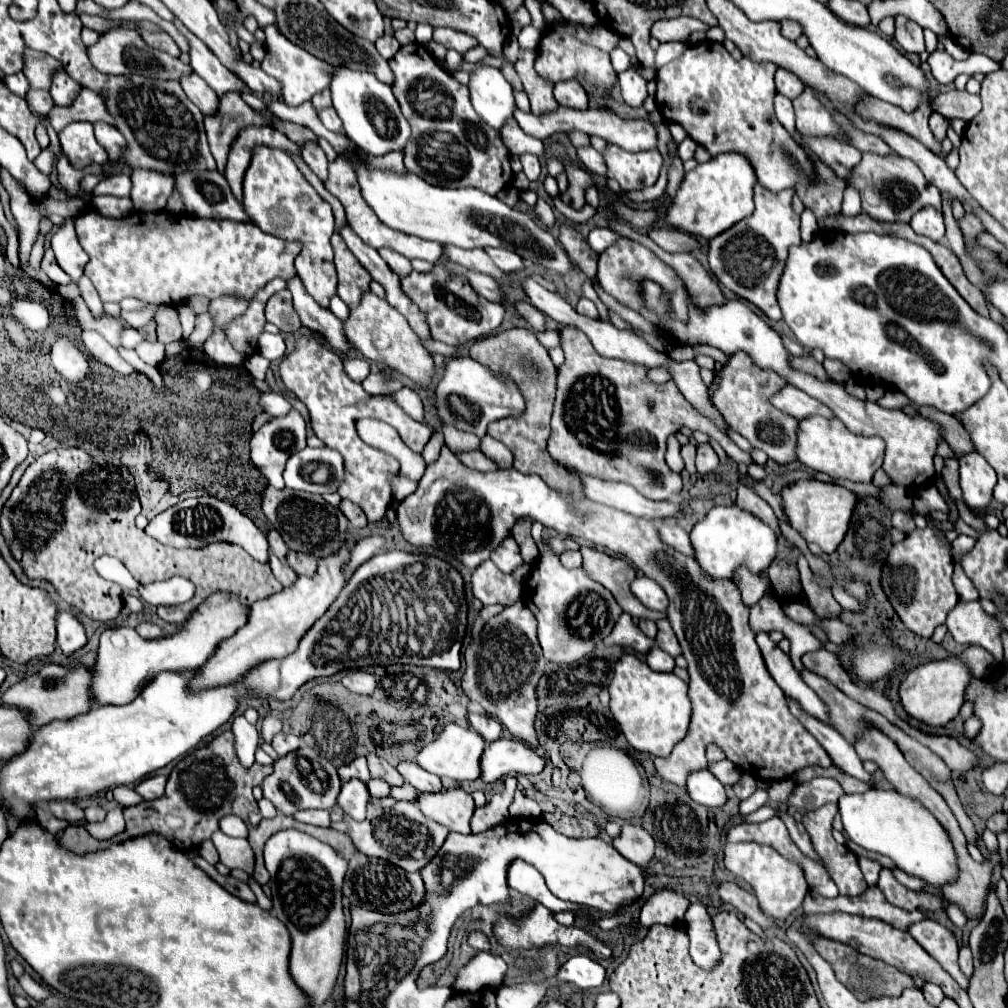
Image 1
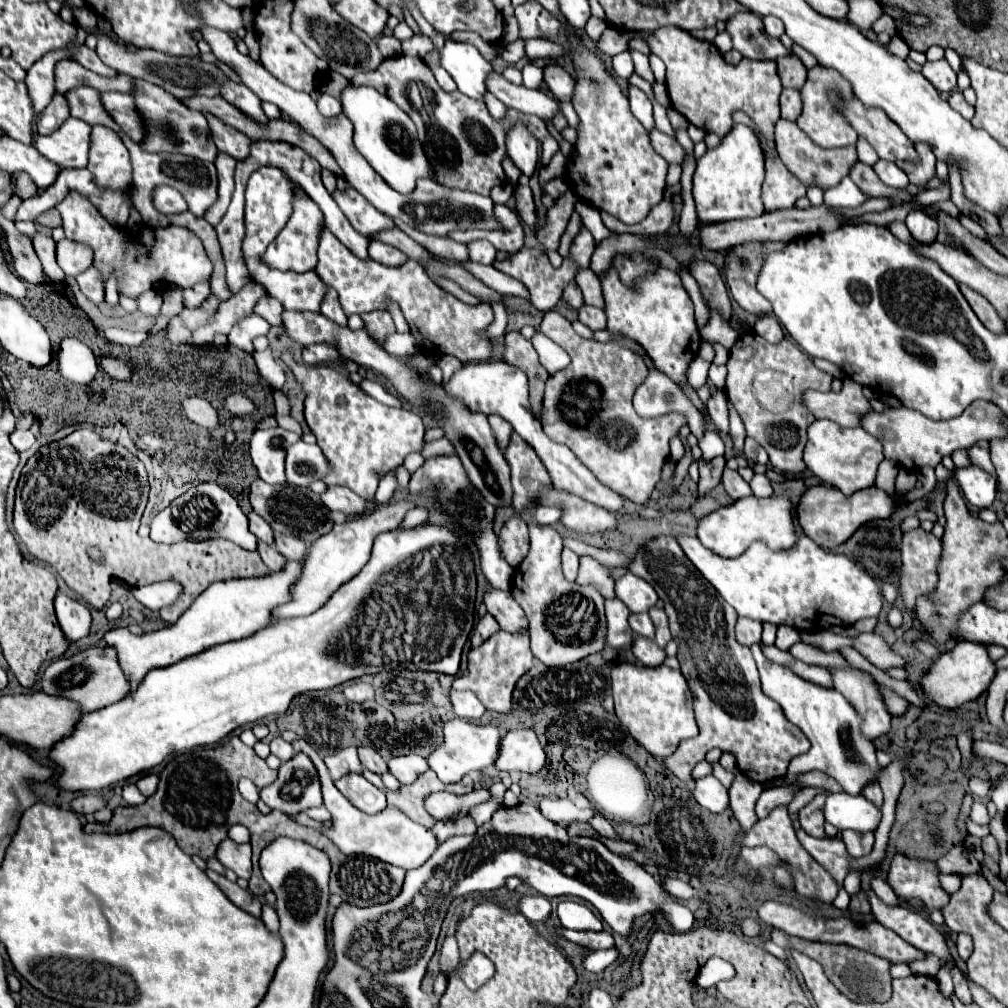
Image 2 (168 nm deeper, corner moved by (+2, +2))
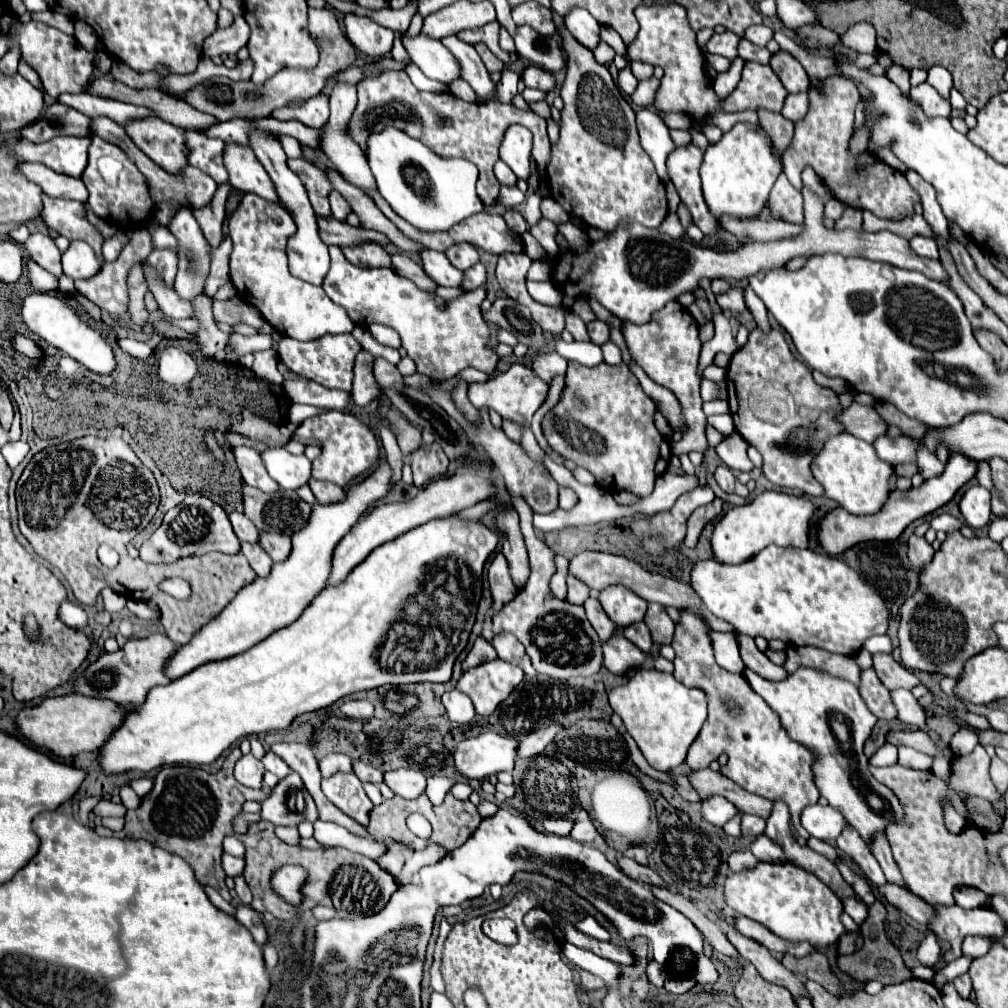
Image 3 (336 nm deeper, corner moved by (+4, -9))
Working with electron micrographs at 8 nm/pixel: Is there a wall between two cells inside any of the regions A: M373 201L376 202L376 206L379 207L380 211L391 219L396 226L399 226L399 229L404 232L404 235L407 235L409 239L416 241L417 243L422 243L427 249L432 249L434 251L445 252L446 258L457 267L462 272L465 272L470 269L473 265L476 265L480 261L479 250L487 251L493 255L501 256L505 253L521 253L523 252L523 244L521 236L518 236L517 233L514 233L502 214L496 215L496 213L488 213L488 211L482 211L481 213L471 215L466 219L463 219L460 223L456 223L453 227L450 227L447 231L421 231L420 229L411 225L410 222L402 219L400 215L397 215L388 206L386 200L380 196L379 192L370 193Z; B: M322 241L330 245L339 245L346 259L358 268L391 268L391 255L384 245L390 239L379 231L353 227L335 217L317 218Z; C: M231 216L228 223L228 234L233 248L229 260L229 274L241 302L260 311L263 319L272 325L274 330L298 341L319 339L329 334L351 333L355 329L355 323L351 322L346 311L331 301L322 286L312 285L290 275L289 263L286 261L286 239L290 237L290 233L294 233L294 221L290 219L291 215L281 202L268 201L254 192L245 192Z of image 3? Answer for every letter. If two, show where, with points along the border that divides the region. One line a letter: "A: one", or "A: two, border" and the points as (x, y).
A: two, border (479, 249), (469, 242), (457, 242), (445, 252)
B: two, border (379, 245), (365, 242), (342, 248)
C: one

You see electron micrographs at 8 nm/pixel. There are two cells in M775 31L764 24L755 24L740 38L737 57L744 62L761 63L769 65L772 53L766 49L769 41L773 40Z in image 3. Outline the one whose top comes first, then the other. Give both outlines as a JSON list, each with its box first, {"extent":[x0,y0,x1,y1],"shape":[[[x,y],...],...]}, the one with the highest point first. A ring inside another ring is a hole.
[{"extent":[743,24,775,47],"shape":[[[755,24],[749,27],[749,30],[743,35],[744,38],[749,39],[754,46],[766,47],[769,41],[773,40],[775,31],[764,24]]]},{"extent":[737,36,772,65],"shape":[[[742,36],[740,38],[737,57],[741,57],[744,62],[761,63],[762,65],[769,65],[772,58],[772,53],[766,47],[754,46],[749,39]]]}]

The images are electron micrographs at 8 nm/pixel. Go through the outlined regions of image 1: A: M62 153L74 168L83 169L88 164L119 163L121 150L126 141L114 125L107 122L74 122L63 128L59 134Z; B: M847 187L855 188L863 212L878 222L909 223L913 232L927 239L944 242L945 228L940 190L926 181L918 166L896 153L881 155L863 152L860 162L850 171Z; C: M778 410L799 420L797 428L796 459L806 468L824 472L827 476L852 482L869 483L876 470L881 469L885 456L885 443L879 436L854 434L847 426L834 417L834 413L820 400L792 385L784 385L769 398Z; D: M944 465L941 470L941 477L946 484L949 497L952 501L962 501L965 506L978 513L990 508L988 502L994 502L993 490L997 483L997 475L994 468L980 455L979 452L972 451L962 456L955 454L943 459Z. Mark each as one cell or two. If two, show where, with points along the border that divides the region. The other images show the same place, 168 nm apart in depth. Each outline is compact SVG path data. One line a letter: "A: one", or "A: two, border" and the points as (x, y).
A: two, border (93, 123), (94, 137), (108, 154), (109, 162)
B: two, border (940, 209), (934, 208), (931, 205), (922, 207), (909, 220), (909, 223)
C: two, border (833, 417), (828, 418), (815, 414), (799, 420)
D: two, border (959, 457), (958, 485), (961, 489), (962, 501)

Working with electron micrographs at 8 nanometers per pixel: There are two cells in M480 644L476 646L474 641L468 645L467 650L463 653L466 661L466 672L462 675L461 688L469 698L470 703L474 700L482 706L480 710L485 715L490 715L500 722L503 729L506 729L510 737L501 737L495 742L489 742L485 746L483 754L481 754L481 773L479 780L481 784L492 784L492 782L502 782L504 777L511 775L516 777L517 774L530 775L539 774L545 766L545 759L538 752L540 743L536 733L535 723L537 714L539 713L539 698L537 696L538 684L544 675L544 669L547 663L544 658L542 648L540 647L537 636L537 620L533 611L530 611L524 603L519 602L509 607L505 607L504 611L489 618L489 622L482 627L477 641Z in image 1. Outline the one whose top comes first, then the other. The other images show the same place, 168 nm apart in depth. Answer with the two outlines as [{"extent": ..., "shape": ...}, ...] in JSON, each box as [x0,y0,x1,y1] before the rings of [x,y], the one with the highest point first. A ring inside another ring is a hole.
[{"extent":[462,602,547,751],"shape":[[[522,602],[505,607],[504,611],[494,615],[493,618],[489,618],[489,622],[482,627],[480,635],[477,637],[478,640],[480,640],[478,646],[476,646],[477,642],[474,641],[468,645],[467,650],[463,653],[466,661],[466,672],[462,675],[462,690],[466,693],[470,703],[474,703],[474,700],[476,700],[482,706],[480,710],[485,715],[490,715],[498,720],[511,737],[538,751],[540,743],[535,728],[537,714],[539,713],[537,692],[547,660],[544,658],[538,641],[537,620],[533,611],[530,611],[529,607]]]},{"extent":[481,737,545,784],"shape":[[[501,737],[495,742],[489,742],[481,754],[481,784],[502,782],[504,777],[517,774],[539,774],[545,766],[540,752],[528,747],[527,744],[514,737]]]}]

